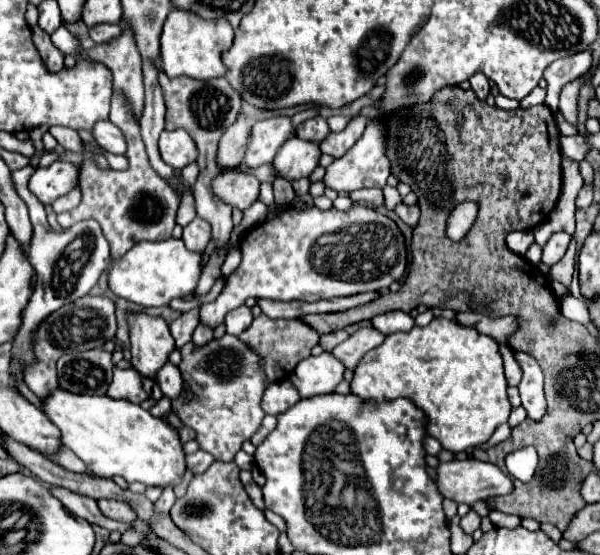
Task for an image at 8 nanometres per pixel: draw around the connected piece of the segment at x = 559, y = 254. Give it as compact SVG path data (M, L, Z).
M564 231L553 234L546 245L543 247L542 258L545 264L553 266L555 262L559 262L565 254L570 243L571 236Z

